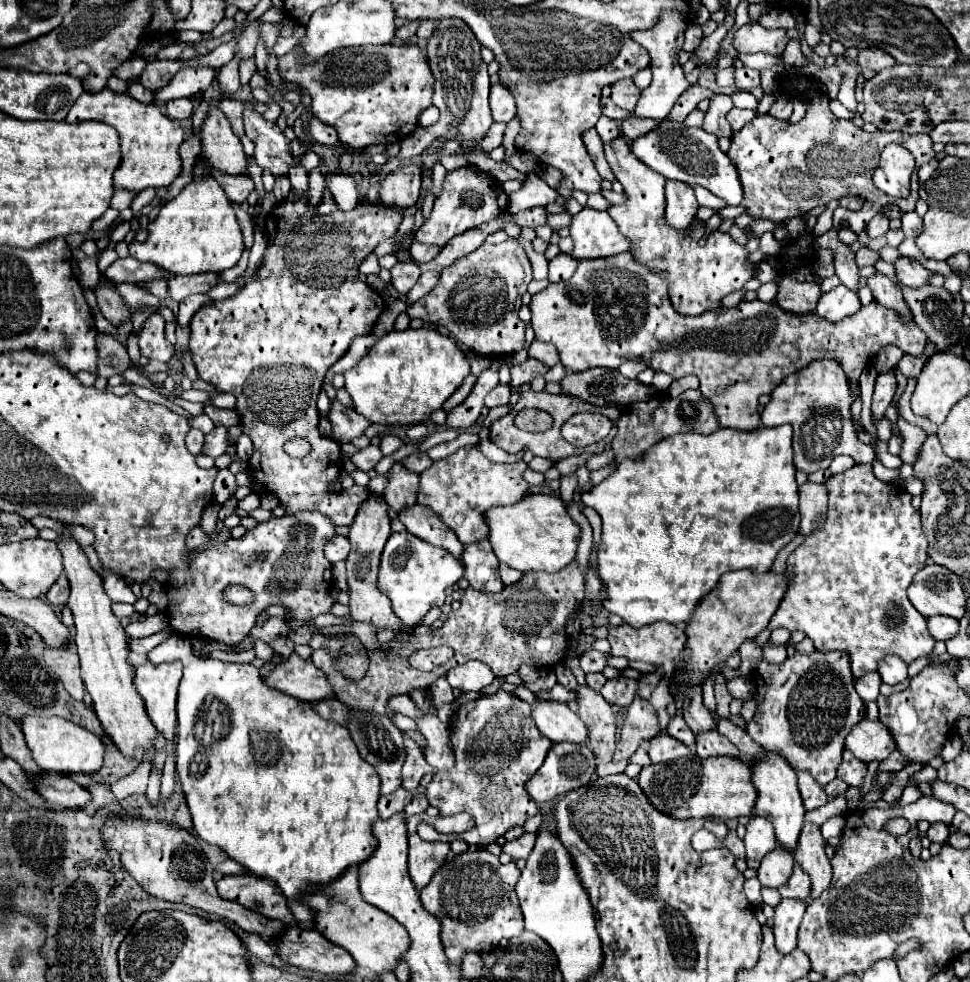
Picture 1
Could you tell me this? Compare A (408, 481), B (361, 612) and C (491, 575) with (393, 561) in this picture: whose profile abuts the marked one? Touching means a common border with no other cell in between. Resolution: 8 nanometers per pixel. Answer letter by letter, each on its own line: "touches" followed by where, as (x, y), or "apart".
A: apart
B: touches (380, 589)
C: touches (463, 567)

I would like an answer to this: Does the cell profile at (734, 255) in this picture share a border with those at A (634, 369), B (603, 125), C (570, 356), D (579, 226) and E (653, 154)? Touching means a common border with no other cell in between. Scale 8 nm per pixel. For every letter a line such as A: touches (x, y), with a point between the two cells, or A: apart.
A: apart
B: touches (611, 139)
C: touches (668, 288)
D: touches (619, 230)
E: touches (646, 163)

